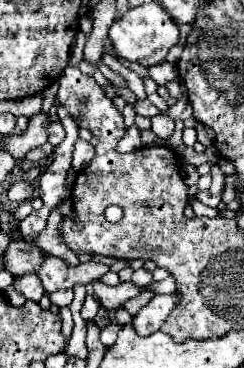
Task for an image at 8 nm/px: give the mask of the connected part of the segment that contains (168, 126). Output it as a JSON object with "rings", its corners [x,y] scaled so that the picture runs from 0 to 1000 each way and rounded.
{"rings":[[[668,310],[627,315],[627,321],[619,321],[619,342],[627,342],[627,359],[635,359],[660,380],[693,380],[701,364],[709,364],[709,353],[717,353],[717,332],[709,332],[701,321],[668,315]]]}

